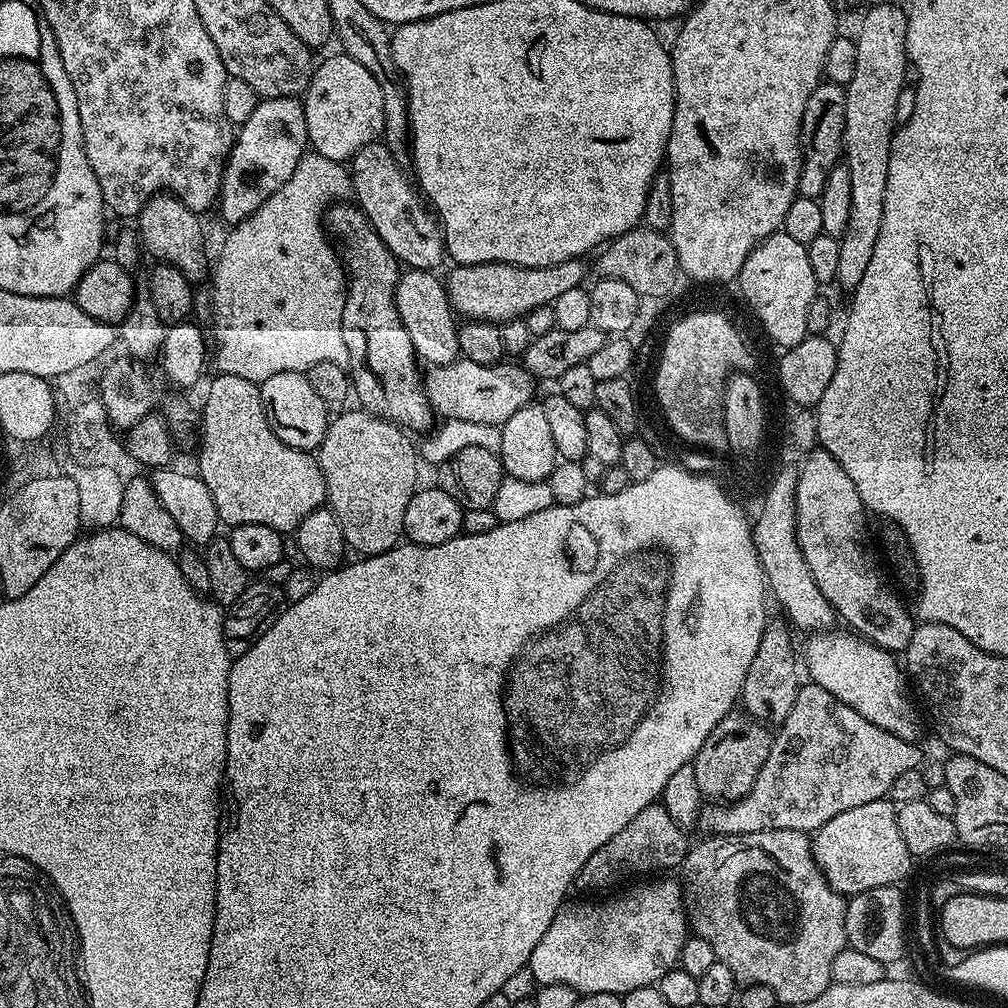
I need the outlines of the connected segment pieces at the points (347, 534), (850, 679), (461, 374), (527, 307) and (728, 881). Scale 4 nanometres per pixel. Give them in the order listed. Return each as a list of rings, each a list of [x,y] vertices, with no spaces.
[[[345,410],[329,423],[324,440],[318,449],[320,469],[326,482],[326,504],[338,518],[342,526],[344,543],[361,557],[377,556],[397,547],[404,536],[406,506],[418,491],[416,484],[416,464],[418,448],[413,437],[399,424],[379,420],[363,410]]]
[[[852,630],[836,631],[811,633],[805,639],[808,641],[804,648],[802,644],[802,664],[812,675],[809,676],[811,683],[822,686],[822,690],[830,690],[834,698],[858,710],[858,714],[868,722],[874,722],[874,726],[882,726],[882,730],[890,730],[890,734],[898,734],[903,740],[919,741],[920,716],[908,697],[910,684],[897,657]]]
[[[463,358],[453,364],[438,364],[423,373],[424,393],[433,413],[444,420],[502,425],[515,411],[533,401],[535,377],[516,362],[479,364]]]
[[[583,259],[558,262],[554,266],[545,268],[523,268],[513,264],[462,264],[453,267],[452,273],[446,276],[448,301],[452,303],[452,310],[457,317],[468,322],[483,322],[485,324],[505,325],[509,320],[519,320],[533,312],[536,308],[551,305],[566,290],[574,290],[581,287],[584,281]]]
[[[762,830],[761,832],[751,832],[750,834],[742,834],[741,836],[721,836],[719,834],[713,835],[712,840],[704,840],[701,844],[693,843],[688,849],[688,853],[684,856],[684,863],[682,865],[682,887],[684,890],[684,911],[688,914],[688,927],[693,933],[702,938],[706,938],[706,942],[710,942],[710,946],[714,946],[714,954],[716,959],[721,960],[726,966],[730,966],[730,970],[734,973],[737,985],[743,986],[745,984],[757,984],[758,986],[766,986],[770,990],[774,990],[777,1001],[781,1005],[792,1004],[798,1006],[802,1002],[814,1002],[814,998],[818,998],[818,994],[822,994],[832,983],[830,978],[830,965],[834,962],[834,957],[846,947],[848,939],[846,938],[846,918],[844,917],[844,906],[846,903],[845,897],[841,896],[839,892],[834,891],[828,884],[828,880],[820,873],[820,867],[816,865],[816,859],[812,856],[812,842],[809,833],[799,832],[798,830]]]

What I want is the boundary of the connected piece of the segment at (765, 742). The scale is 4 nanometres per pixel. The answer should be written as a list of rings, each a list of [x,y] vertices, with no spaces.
[[[740,710],[728,713],[718,726],[706,738],[702,750],[698,750],[692,761],[694,778],[698,778],[698,790],[701,797],[708,802],[731,802],[740,800],[754,786],[754,778],[758,778],[758,770],[762,770],[762,762],[766,762],[766,754],[770,754],[773,733],[760,721]]]

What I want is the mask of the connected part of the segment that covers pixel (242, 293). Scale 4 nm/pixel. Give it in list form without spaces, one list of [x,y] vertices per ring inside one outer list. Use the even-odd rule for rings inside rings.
[[[309,151],[303,155],[297,168],[285,184],[274,194],[270,195],[263,204],[244,221],[231,229],[232,233],[224,240],[220,248],[220,257],[215,257],[212,276],[212,332],[216,335],[216,354],[214,350],[215,371],[219,375],[234,374],[234,378],[246,378],[255,384],[263,384],[266,378],[274,378],[279,372],[307,373],[310,366],[318,366],[318,362],[334,362],[334,366],[347,369],[348,355],[346,354],[346,341],[342,339],[342,306],[346,291],[346,269],[340,262],[336,249],[332,247],[323,226],[326,209],[333,202],[344,202],[352,196],[352,177],[349,169],[339,160],[331,160],[320,156],[317,152]]]

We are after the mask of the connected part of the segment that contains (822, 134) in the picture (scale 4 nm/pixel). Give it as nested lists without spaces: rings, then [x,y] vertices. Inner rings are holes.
[[[820,83],[806,98],[806,110],[802,114],[800,142],[802,159],[800,161],[799,195],[818,198],[824,189],[826,178],[832,168],[837,167],[844,150],[844,127],[846,126],[846,88],[842,84]]]

